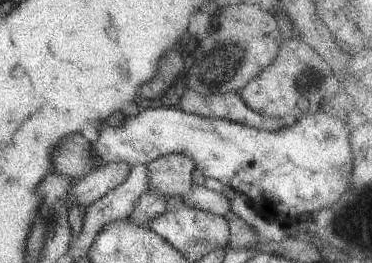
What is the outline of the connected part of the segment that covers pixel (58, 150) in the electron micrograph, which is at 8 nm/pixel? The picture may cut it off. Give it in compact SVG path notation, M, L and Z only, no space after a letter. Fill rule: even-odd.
M79 133L61 139L51 155L55 171L74 180L80 180L93 168L101 165L92 161L91 149L91 143Z

